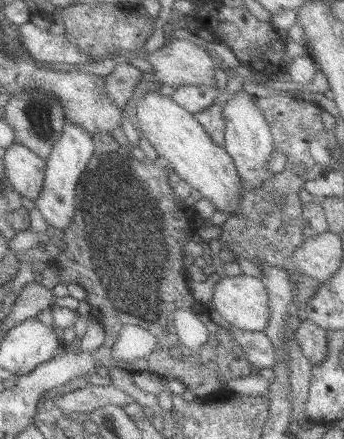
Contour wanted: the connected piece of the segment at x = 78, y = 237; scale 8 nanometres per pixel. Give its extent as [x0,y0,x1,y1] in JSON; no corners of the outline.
[34,133,253,397]

